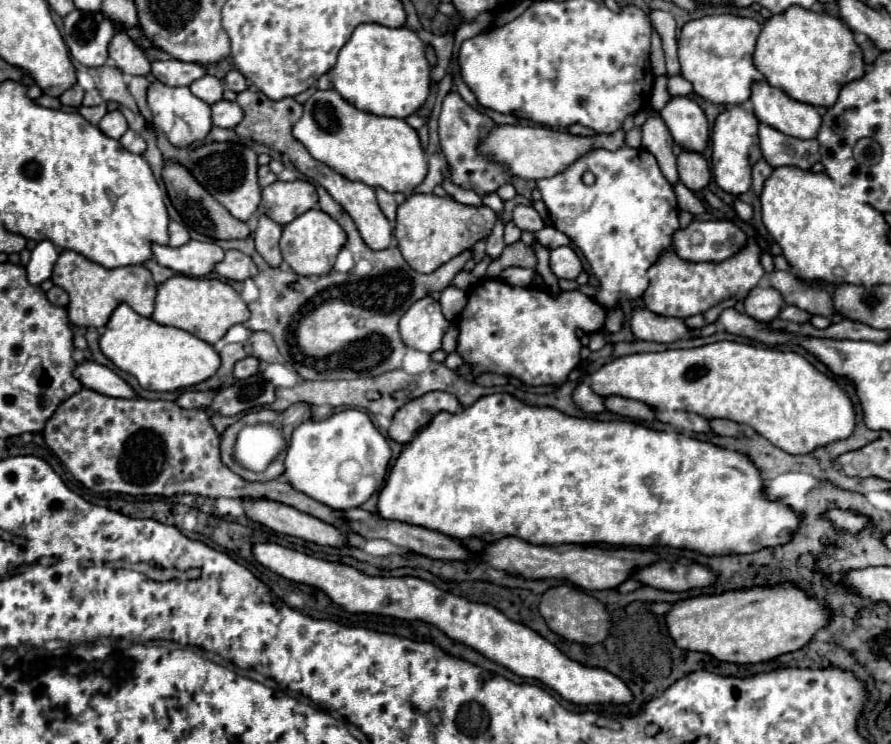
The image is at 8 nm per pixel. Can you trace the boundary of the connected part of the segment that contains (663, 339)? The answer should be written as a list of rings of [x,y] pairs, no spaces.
[[[635,307],[629,319],[631,331],[641,341],[657,341],[657,343],[673,343],[687,333],[687,325],[677,317],[655,315],[649,309]]]

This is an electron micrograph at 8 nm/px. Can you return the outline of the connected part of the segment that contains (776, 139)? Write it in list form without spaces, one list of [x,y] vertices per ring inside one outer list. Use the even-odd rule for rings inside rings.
[[[759,123],[759,145],[771,167],[793,165],[799,169],[811,169],[819,161],[817,139],[789,137],[765,123]]]

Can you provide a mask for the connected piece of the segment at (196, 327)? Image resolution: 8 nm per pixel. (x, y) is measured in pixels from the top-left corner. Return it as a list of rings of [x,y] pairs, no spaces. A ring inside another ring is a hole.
[[[173,275],[171,279],[159,285],[155,297],[155,311],[151,319],[155,319],[159,325],[171,325],[189,331],[191,335],[213,345],[227,333],[229,327],[237,323],[245,323],[249,319],[249,309],[247,303],[241,299],[241,295],[225,281]]]

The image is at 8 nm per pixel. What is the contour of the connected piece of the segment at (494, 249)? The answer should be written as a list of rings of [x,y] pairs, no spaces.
[[[497,221],[493,231],[491,231],[491,235],[487,237],[487,249],[485,249],[485,253],[491,257],[491,261],[495,261],[501,255],[503,247],[505,247],[505,241],[503,241],[503,223]]]

